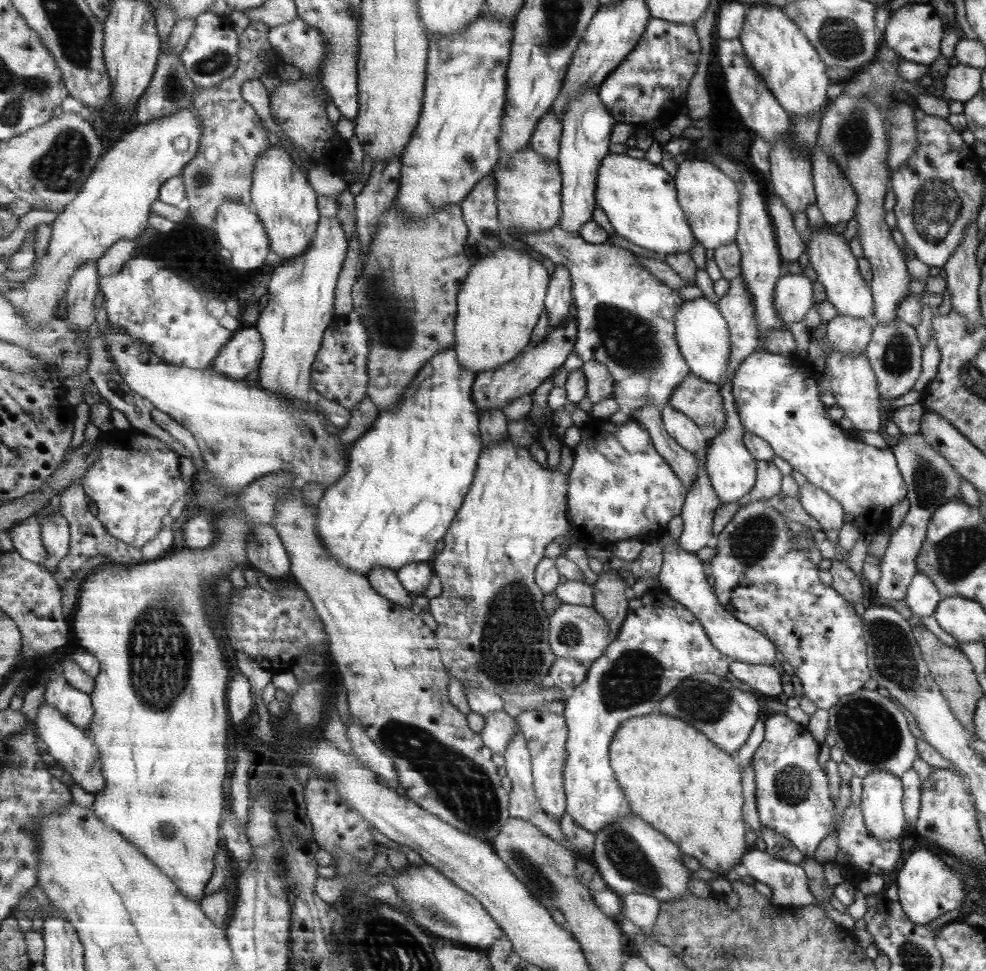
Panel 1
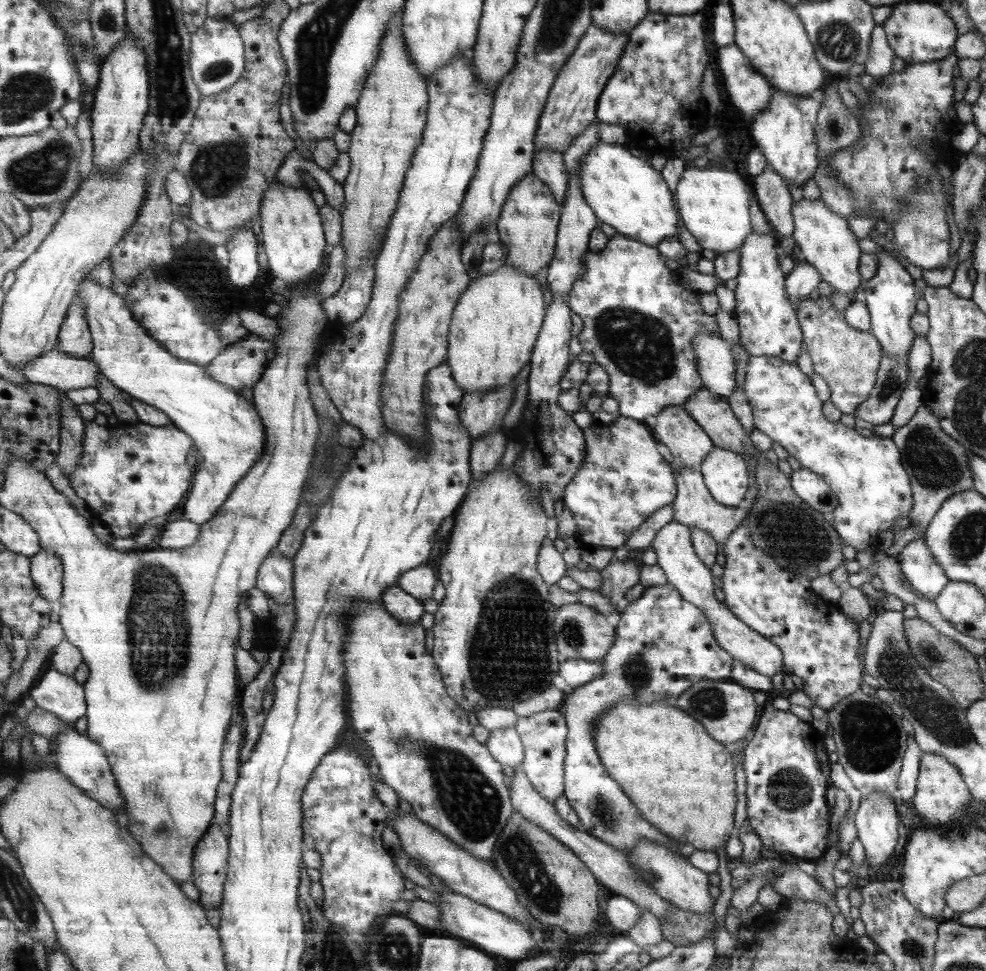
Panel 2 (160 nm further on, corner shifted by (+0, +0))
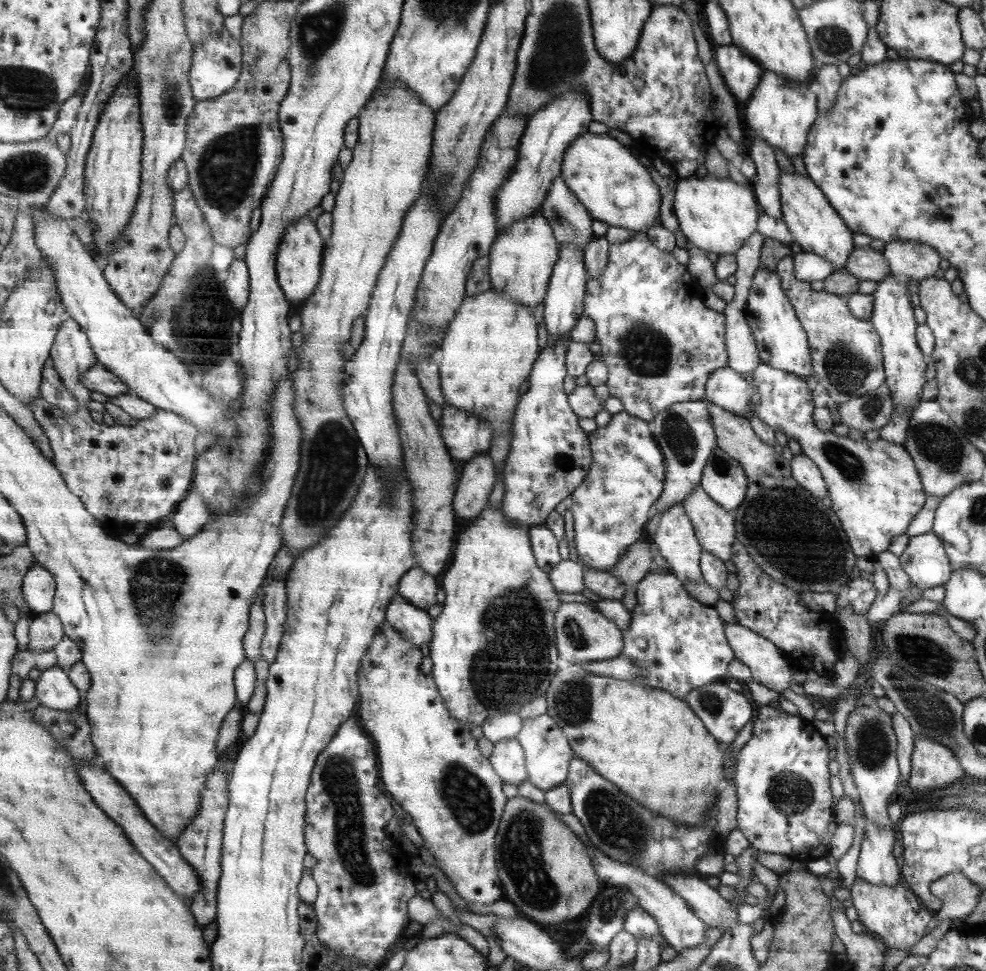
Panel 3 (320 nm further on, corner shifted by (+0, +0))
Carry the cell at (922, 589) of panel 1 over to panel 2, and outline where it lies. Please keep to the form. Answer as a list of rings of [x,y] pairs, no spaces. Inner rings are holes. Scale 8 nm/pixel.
[[[917,537],[908,542],[895,558],[910,588],[927,600],[937,597],[948,582],[943,569],[928,549],[924,537]]]

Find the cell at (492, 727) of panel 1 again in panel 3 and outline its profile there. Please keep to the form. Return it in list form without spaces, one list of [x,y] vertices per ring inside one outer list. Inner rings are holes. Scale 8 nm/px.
[[[506,738],[493,744],[488,759],[492,763],[496,775],[504,780],[505,784],[519,786],[523,780],[528,778],[524,749],[521,748],[519,741],[514,738]]]

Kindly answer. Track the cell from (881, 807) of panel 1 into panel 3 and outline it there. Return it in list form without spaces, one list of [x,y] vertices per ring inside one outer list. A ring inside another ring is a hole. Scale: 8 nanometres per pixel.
[[[866,820],[856,863],[857,879],[881,886],[895,886],[899,882],[899,868],[891,854],[896,829]]]

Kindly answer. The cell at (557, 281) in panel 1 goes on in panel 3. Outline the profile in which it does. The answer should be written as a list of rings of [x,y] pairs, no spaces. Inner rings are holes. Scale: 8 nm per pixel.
[[[548,341],[545,345],[542,353],[537,357],[535,363],[533,363],[532,375],[529,376],[529,386],[523,395],[521,395],[521,400],[517,403],[516,412],[514,412],[512,418],[512,426],[510,427],[509,436],[509,453],[507,453],[507,458],[505,459],[505,465],[502,468],[503,474],[503,489],[505,492],[503,494],[503,500],[501,501],[500,508],[504,510],[505,517],[509,518],[509,521],[513,521],[513,525],[521,525],[521,529],[528,530],[533,525],[539,526],[539,524],[544,524],[547,515],[555,510],[555,505],[562,502],[563,499],[571,496],[577,487],[583,483],[585,476],[588,475],[589,468],[592,465],[591,456],[591,442],[588,440],[588,435],[579,425],[579,417],[572,411],[571,405],[568,403],[568,396],[565,395],[563,387],[561,386],[563,382],[563,377],[567,374],[565,365],[565,354],[567,350],[567,342],[564,341]]]

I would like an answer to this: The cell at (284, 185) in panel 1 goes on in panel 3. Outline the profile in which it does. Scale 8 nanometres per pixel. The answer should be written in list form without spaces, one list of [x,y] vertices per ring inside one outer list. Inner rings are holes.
[[[311,216],[294,221],[285,231],[279,252],[277,254],[277,272],[281,283],[281,288],[287,296],[288,301],[300,306],[313,296],[317,285],[320,283],[322,268],[324,266],[324,256],[326,241],[317,228],[316,221]]]

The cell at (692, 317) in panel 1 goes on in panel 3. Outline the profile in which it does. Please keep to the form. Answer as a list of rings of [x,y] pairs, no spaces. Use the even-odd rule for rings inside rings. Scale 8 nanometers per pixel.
[[[721,367],[713,371],[704,387],[704,398],[708,404],[717,405],[727,412],[743,417],[747,408],[752,408],[747,396],[747,384],[750,380],[732,368]]]

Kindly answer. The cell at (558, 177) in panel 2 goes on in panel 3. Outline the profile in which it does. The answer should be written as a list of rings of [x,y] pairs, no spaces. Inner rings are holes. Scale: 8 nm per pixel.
[[[558,176],[549,187],[547,198],[541,203],[541,215],[552,227],[552,235],[557,240],[559,249],[566,244],[574,244],[584,251],[593,237],[594,221],[587,209],[577,200],[564,179]]]

